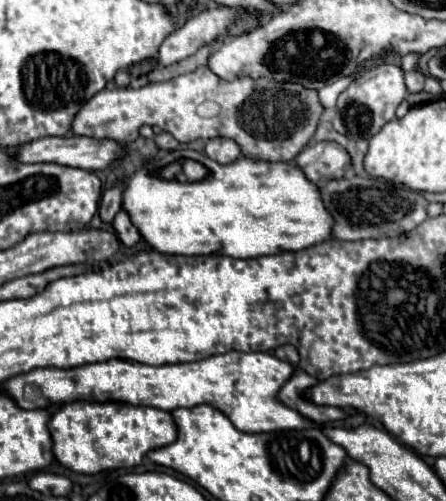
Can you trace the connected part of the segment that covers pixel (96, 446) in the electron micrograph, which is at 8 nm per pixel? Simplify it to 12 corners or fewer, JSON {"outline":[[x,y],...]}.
{"outline":[[67,403],[47,429],[85,475],[137,467],[177,439],[171,413]]}

